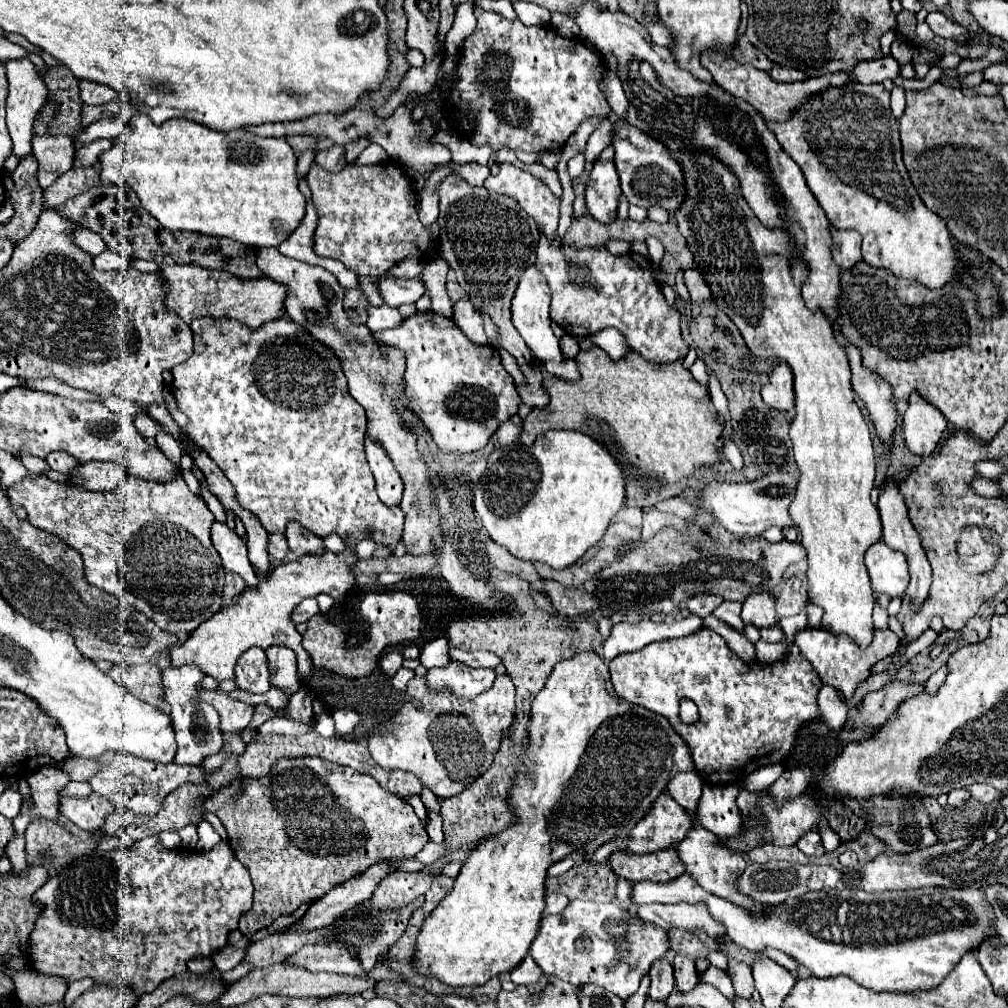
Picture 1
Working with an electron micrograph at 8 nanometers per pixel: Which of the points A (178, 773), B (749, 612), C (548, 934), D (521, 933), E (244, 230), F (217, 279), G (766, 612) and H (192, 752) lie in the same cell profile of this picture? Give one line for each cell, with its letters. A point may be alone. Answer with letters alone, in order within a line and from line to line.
A
B G
C
D
E
F
H

